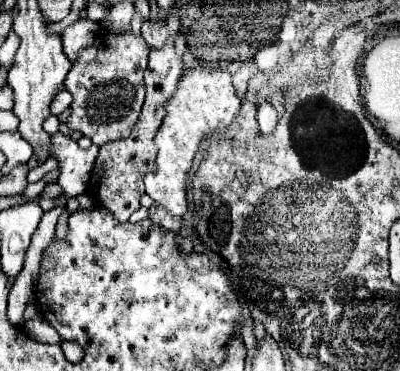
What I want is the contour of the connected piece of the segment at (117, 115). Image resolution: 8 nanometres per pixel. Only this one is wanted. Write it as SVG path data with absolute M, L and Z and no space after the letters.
M103 32L93 46L85 48L65 80L65 88L73 94L69 128L89 136L95 146L127 138L145 100L143 70L147 68L147 54L149 50L145 40L133 36L131 32Z

